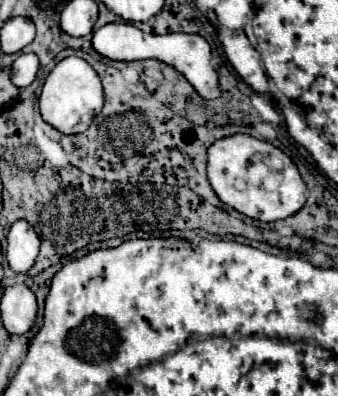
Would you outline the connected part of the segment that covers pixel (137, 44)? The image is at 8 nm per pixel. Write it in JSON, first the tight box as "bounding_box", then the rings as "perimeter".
{"bounding_box":[93,23,221,99],"perimeter":[[[107,23],[101,29],[97,29],[93,33],[93,49],[113,61],[141,61],[141,59],[157,59],[163,61],[171,67],[175,67],[179,73],[185,75],[185,79],[193,85],[193,89],[203,97],[203,99],[217,99],[221,97],[221,89],[219,89],[219,75],[217,69],[211,63],[211,47],[209,43],[201,37],[201,35],[187,35],[187,33],[167,33],[167,35],[147,35],[143,31],[139,31],[137,27],[133,27],[131,23]]]}

